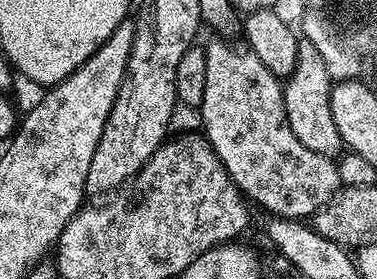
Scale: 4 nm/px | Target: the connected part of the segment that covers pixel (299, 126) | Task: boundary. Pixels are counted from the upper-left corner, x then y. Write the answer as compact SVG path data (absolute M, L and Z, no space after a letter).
M299 40L294 69L289 77L285 78L282 90L288 123L292 127L292 135L296 135L296 139L300 139L300 143L304 143L308 151L316 151L334 159L343 152L344 146L340 131L336 131L336 119L332 119L331 88L332 80L320 52L316 51L316 47L310 41Z

